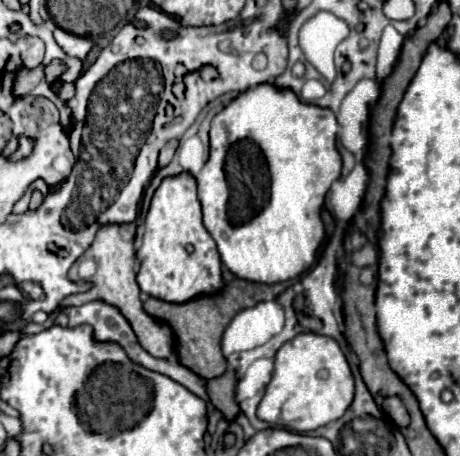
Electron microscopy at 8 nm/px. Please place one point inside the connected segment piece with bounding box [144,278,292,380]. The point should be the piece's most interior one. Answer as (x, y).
(193, 323)

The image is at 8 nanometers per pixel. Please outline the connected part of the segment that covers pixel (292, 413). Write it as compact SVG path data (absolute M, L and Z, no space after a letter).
M312 332L298 334L294 340L282 344L282 348L276 352L274 374L258 406L258 418L270 424L290 428L294 432L310 432L320 426L326 426L328 422L338 420L346 412L346 408L352 404L352 396L354 396L354 378L338 342L334 338L312 334Z

